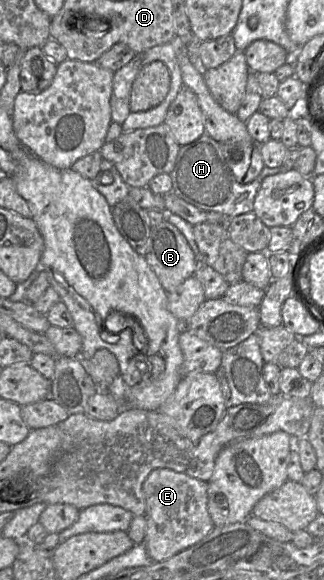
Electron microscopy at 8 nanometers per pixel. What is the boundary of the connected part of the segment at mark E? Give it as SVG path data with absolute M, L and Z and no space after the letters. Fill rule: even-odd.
M166 468L153 470L143 483L146 499L147 529L145 544L148 555L156 562L165 561L174 555L188 549L206 537L215 525L208 511L208 481L203 481L184 473L175 472Z

